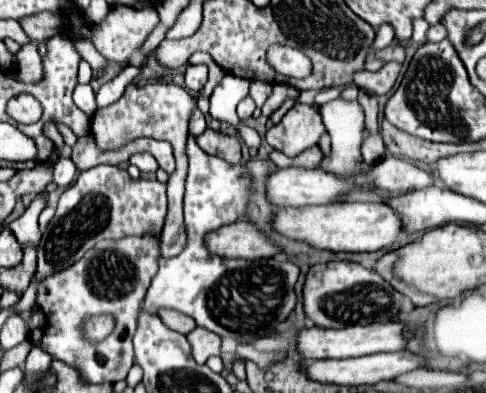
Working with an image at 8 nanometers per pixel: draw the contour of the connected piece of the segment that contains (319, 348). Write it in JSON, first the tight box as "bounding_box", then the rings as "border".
{"bounding_box":[299,320,405,360],"border":[[[391,320],[385,324],[373,322],[367,326],[349,326],[339,330],[323,330],[323,328],[305,328],[299,334],[299,352],[305,360],[327,360],[327,358],[359,358],[367,354],[377,352],[397,352],[405,350],[405,338],[403,338],[403,322]]]}

